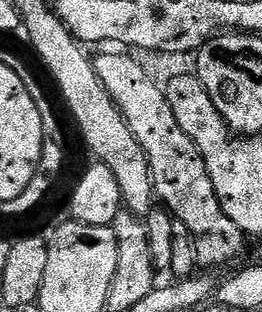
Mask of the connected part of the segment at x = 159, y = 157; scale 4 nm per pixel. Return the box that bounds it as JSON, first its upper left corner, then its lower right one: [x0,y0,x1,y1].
[95,51,246,266]

